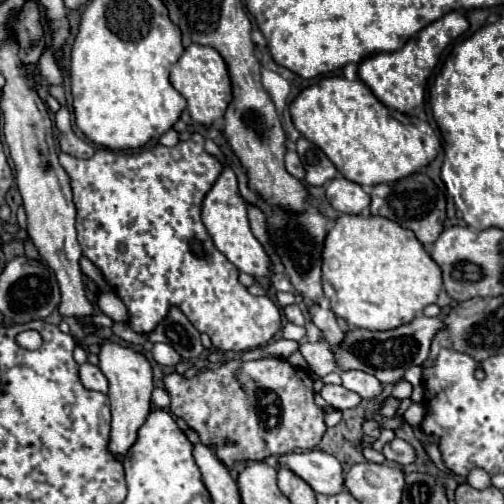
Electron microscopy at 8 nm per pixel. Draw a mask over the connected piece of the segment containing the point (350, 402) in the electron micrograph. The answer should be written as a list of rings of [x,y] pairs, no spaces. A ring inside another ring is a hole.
[[[325,385],[319,395],[339,411],[353,409],[353,407],[357,407],[361,403],[361,397],[355,391],[345,389],[343,385]]]

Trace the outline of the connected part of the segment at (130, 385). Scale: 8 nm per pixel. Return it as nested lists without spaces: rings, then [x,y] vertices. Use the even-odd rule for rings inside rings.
[[[105,341],[99,353],[99,369],[109,379],[109,399],[111,399],[111,437],[109,437],[109,451],[117,457],[117,461],[125,461],[125,453],[137,441],[137,431],[145,423],[147,415],[151,413],[151,391],[153,391],[153,373],[149,361],[135,353],[129,347],[121,347],[117,343]]]

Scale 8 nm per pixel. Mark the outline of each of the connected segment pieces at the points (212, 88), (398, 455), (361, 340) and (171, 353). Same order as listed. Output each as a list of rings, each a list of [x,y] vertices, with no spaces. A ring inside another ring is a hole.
[[[189,45],[179,61],[171,67],[171,85],[187,99],[187,111],[193,121],[201,125],[211,125],[213,121],[225,115],[225,109],[231,101],[231,81],[227,73],[227,65],[221,55],[213,47]]]
[[[395,437],[393,441],[385,443],[385,457],[387,457],[387,461],[399,463],[399,465],[409,465],[417,459],[417,453],[407,441]]]
[[[417,315],[411,323],[397,327],[395,331],[367,331],[351,329],[341,347],[333,347],[339,369],[361,369],[375,375],[381,383],[397,383],[403,373],[413,365],[423,365],[429,359],[429,347],[433,337],[445,329],[443,317]]]
[[[155,343],[151,355],[159,365],[177,365],[181,361],[179,353],[169,343]]]

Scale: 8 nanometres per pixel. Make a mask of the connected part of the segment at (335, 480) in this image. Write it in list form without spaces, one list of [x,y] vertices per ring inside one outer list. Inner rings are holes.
[[[305,451],[289,453],[279,457],[281,465],[289,467],[301,479],[305,479],[315,493],[337,495],[345,489],[345,475],[341,463],[323,451]]]

